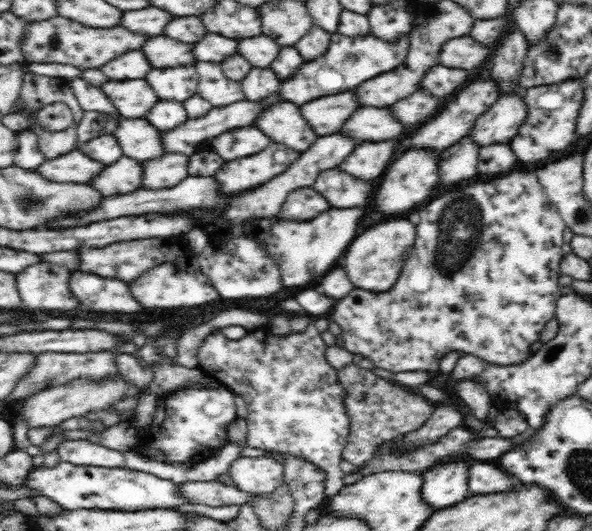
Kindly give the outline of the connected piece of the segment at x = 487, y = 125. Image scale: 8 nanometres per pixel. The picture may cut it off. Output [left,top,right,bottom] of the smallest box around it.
[469,92,527,146]

